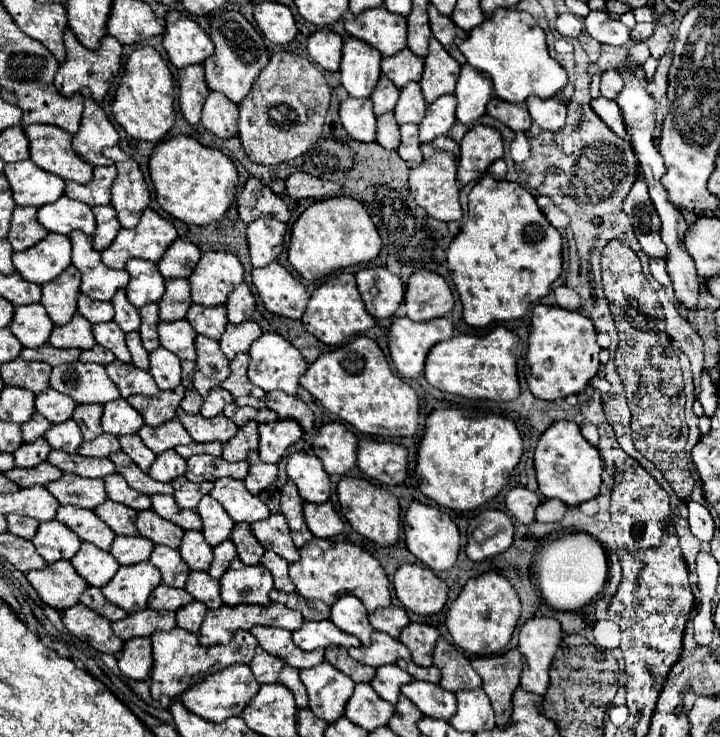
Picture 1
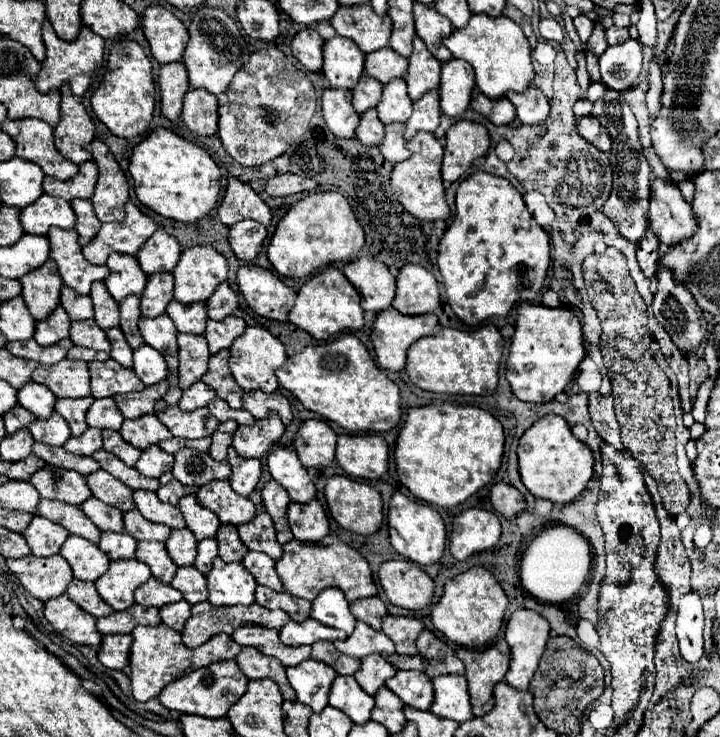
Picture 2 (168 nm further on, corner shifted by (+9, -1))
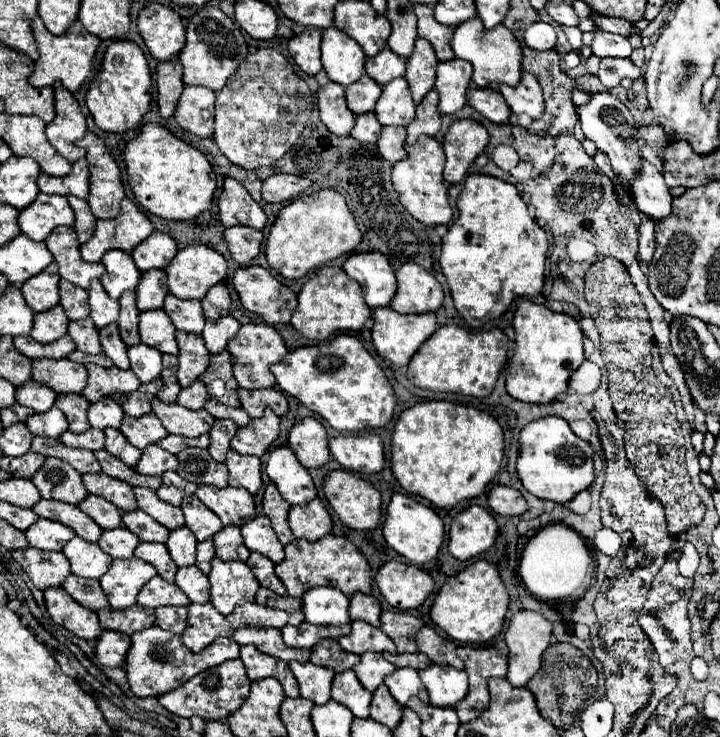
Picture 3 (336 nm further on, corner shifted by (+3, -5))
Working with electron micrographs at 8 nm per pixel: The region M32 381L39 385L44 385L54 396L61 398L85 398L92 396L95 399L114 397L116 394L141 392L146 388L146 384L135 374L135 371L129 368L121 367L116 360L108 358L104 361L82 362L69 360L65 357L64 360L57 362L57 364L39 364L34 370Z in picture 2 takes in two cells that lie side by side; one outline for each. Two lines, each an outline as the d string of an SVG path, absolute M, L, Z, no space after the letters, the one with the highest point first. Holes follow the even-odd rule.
M65 357L57 364L39 364L33 372L32 381L49 388L58 399L92 396L88 362Z
M116 360L88 363L93 398L114 397L116 394L141 392L146 384L129 368L121 367Z

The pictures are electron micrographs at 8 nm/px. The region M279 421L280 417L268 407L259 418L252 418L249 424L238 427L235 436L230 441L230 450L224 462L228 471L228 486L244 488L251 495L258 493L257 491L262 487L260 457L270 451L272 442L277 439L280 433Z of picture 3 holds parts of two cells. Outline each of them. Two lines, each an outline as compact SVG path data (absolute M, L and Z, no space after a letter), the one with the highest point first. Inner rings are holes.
M268 407L259 418L252 418L249 424L238 427L230 449L246 456L263 456L280 433L279 421L280 417Z
M228 450L224 462L228 471L228 486L244 488L251 495L257 494L262 487L261 462L258 456L246 456Z

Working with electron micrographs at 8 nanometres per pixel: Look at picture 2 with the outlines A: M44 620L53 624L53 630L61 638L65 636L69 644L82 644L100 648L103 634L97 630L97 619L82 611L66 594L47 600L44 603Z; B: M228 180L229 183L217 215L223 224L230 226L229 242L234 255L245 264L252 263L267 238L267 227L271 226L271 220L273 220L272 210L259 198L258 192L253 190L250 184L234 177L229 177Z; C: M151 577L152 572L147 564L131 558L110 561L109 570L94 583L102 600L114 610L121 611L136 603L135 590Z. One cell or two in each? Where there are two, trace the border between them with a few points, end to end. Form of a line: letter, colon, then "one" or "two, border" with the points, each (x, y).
A: one
B: two, border (230, 227), (240, 219), (245, 218), (256, 220), (266, 227)
C: one

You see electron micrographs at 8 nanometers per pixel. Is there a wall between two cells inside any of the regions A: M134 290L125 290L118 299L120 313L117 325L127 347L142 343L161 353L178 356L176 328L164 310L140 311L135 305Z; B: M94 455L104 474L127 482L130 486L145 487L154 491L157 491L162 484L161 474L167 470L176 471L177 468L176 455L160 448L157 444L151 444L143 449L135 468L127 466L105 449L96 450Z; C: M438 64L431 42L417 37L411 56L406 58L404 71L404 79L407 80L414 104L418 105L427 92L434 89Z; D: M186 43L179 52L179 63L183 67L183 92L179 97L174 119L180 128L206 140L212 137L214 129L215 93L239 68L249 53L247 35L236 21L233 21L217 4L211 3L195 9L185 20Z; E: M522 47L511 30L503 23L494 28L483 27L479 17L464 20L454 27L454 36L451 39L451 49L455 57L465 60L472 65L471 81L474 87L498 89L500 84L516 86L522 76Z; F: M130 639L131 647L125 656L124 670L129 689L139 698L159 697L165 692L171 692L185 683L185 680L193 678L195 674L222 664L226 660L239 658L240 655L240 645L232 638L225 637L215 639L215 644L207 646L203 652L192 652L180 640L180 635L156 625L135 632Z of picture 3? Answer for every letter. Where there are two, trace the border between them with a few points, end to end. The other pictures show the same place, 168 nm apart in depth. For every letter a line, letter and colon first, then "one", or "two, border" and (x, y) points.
A: two, border (140, 311), (138, 314), (137, 333), (141, 342)
B: two, border (133, 469), (140, 473), (160, 476)
C: one
D: two, border (186, 85), (203, 85), (214, 93)
E: one
F: one

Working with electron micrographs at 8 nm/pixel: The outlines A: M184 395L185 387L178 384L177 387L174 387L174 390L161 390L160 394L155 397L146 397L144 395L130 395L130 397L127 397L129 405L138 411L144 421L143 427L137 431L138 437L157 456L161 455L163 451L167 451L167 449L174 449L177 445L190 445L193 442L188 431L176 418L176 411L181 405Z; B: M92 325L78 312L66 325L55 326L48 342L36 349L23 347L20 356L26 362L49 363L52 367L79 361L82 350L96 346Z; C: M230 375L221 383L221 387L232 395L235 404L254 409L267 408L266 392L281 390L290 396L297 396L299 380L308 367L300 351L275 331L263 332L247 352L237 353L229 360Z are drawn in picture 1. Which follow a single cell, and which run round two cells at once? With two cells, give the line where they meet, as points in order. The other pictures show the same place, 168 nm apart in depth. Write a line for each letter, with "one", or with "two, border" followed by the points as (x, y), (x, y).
A: two, border (175, 417), (173, 416), (160, 424), (144, 424)
B: two, border (46, 342), (58, 348), (75, 347), (81, 350)
C: two, border (247, 352), (249, 362), (246, 376), (265, 392)

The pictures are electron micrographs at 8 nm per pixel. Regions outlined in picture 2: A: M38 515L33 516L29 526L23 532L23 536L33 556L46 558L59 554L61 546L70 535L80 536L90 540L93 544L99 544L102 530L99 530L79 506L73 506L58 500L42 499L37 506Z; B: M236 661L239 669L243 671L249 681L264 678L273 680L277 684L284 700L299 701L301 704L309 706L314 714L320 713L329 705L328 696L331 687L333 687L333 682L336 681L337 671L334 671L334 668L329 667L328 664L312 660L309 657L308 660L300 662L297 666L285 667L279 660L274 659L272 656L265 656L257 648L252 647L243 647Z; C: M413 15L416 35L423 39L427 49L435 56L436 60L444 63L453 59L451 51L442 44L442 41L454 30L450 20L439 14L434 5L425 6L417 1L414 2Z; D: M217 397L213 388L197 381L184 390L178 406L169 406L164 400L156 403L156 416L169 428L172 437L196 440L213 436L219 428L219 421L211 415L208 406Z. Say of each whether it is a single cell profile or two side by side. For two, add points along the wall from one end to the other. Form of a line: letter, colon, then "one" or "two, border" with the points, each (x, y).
A: two, border (38, 515), (42, 515), (60, 524), (70, 534)
B: two, border (286, 667), (285, 675), (297, 700)
C: one
D: two, border (177, 406), (188, 411), (205, 407)

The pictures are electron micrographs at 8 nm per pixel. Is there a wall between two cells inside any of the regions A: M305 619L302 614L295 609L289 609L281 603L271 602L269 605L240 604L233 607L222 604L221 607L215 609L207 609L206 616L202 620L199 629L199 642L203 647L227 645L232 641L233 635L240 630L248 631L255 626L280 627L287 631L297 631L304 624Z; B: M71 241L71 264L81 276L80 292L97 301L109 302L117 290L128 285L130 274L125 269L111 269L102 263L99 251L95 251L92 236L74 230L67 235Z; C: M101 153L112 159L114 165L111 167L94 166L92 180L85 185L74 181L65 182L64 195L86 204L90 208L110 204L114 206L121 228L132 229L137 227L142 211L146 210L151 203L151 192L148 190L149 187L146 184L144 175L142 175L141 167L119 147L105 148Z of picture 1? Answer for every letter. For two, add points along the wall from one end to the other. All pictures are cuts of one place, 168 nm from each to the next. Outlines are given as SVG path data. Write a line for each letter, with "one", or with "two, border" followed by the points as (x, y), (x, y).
A: one
B: one
C: two, border (114, 165), (116, 174), (109, 191), (109, 203)

